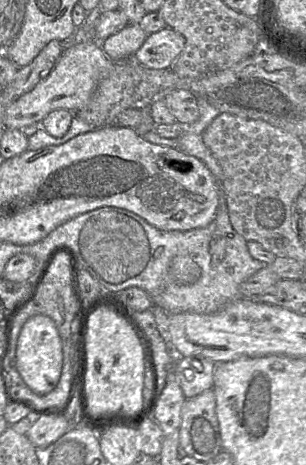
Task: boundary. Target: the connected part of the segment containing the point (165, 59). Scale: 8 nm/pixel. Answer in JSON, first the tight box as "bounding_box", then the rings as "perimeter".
{"bounding_box":[133,27,185,69],"perimeter":[[[166,27],[149,34],[133,55],[134,61],[150,69],[167,69],[180,55],[185,46],[184,37]]]}

